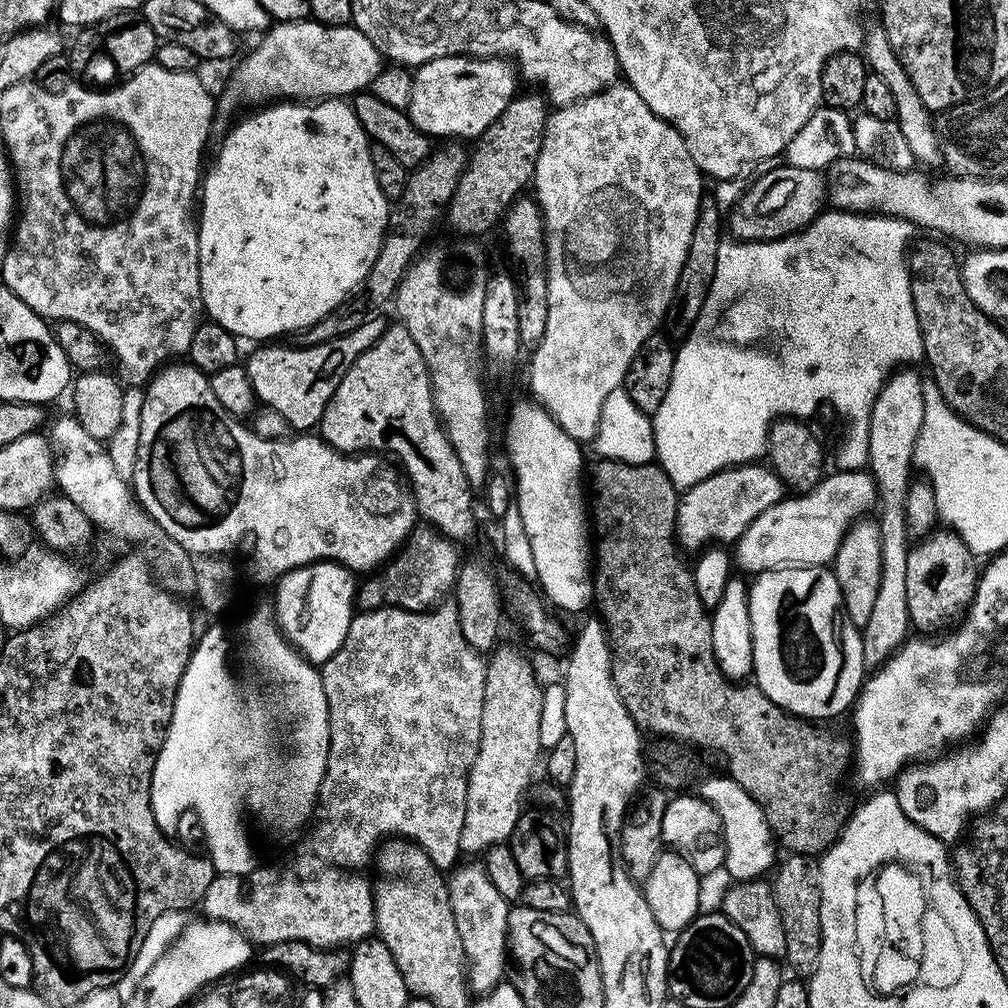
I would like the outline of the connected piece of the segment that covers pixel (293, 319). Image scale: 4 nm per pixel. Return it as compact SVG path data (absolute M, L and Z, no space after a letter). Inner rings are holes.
M329 98L319 102L284 102L279 105L276 116L272 116L264 132L256 128L236 128L224 140L220 148L220 157L212 169L207 169L202 180L204 205L200 208L200 295L202 308L209 312L215 323L221 324L227 332L237 338L245 336L248 340L268 342L271 336L291 334L317 323L328 312L339 309L343 300L351 294L352 288L359 289L367 278L368 272L378 258L387 230L390 203L380 189L380 180L376 177L376 168L372 165L372 152L368 136L358 122L353 105L340 98Z

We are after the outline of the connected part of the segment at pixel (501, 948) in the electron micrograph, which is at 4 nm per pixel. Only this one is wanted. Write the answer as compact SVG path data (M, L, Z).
M461 863L451 873L453 876L449 875L446 880L450 894L450 906L454 910L454 922L458 926L458 938L462 938L464 955L471 971L472 968L476 971L477 978L496 982L503 977L500 975L503 972L505 975L506 972L510 904L502 898L502 894L498 894L494 882L490 882L483 863L463 864Z

